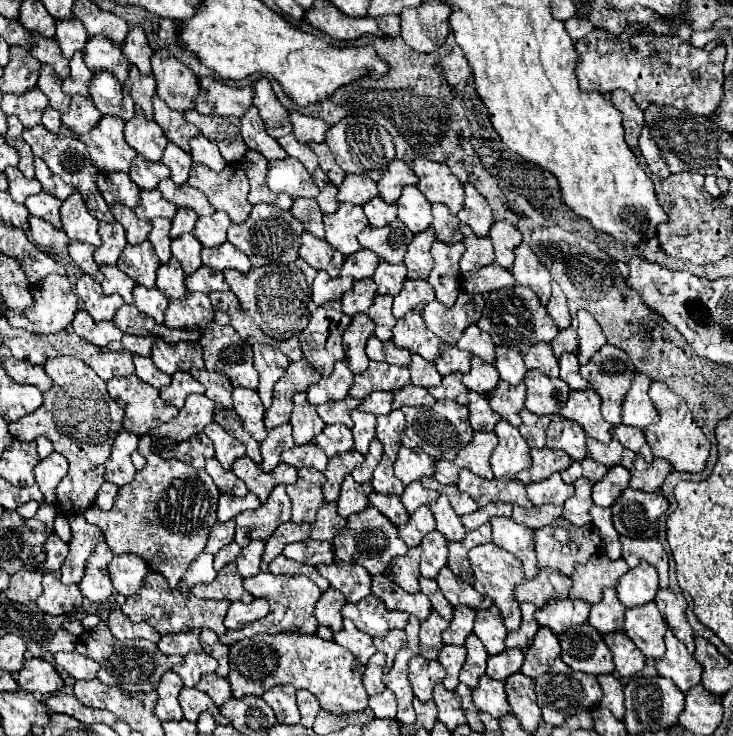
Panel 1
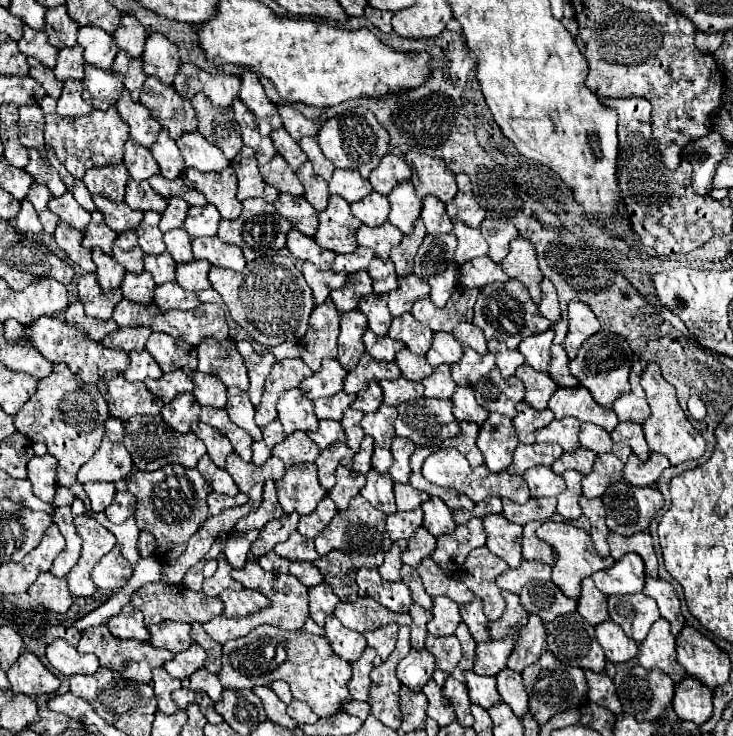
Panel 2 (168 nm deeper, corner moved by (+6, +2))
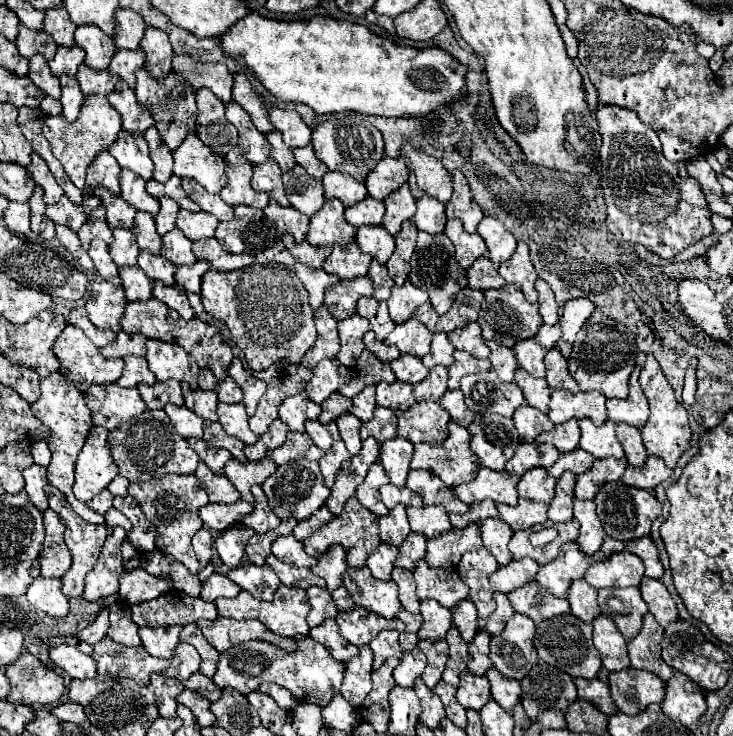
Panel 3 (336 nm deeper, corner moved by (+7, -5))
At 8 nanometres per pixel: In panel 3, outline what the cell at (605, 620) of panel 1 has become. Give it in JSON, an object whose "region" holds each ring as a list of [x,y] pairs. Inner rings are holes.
{"region":[[[584,579],[572,581],[568,589],[568,603],[570,603],[570,611],[586,623],[592,623],[600,615],[596,589],[592,589],[592,585],[588,585]]]}

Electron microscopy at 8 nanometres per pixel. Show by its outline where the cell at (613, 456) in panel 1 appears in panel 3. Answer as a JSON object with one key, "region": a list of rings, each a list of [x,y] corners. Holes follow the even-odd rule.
{"region":[[[588,417],[580,419],[580,429],[582,429],[582,437],[580,437],[580,447],[588,453],[592,453],[596,459],[606,459],[606,457],[624,457],[622,453],[622,445],[616,439],[616,423],[614,421],[606,421],[604,425],[594,425]]]}

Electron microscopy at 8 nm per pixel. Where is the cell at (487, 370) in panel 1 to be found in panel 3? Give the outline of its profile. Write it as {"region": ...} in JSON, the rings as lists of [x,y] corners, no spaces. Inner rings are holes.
{"region":[[[454,351],[454,363],[450,365],[450,375],[448,375],[448,389],[460,389],[460,379],[470,373],[480,373],[490,369],[488,359],[476,359],[470,353],[464,351]]]}

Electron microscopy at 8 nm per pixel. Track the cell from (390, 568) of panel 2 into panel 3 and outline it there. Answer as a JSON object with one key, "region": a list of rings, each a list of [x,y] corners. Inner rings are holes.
{"region":[[[380,541],[380,545],[374,549],[374,553],[368,555],[366,565],[370,567],[370,571],[372,571],[372,575],[374,575],[376,579],[390,581],[390,573],[392,573],[392,569],[394,569],[392,563],[394,563],[396,557],[398,557],[398,547]]]}

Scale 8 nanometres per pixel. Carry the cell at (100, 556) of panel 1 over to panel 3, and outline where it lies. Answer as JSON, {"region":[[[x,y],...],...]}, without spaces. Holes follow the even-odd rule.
{"region":[[[46,485],[46,495],[48,495],[48,501],[50,501],[50,509],[54,509],[58,513],[58,517],[62,519],[62,523],[66,525],[66,531],[64,531],[64,539],[66,539],[66,547],[70,549],[72,553],[72,567],[68,569],[68,573],[64,573],[62,577],[62,593],[66,597],[80,597],[82,595],[82,589],[84,589],[84,577],[94,569],[96,565],[96,559],[98,559],[98,553],[100,553],[100,547],[104,545],[106,537],[108,537],[108,531],[106,531],[106,523],[104,525],[92,525],[92,523],[86,523],[82,517],[78,517],[72,507],[68,505],[66,497],[54,487],[54,485]]]}

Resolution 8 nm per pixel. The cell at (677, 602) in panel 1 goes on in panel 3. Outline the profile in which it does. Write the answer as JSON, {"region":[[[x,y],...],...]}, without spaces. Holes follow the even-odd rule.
{"region":[[[644,577],[640,583],[640,593],[644,597],[644,601],[648,603],[648,611],[654,615],[654,619],[666,627],[668,623],[678,619],[678,609],[674,599],[670,597],[668,589],[664,587],[664,583],[660,579],[648,579]]]}

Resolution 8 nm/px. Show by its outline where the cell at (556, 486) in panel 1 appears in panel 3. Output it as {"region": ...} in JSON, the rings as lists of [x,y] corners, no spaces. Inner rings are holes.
{"region":[[[534,467],[520,477],[518,495],[524,499],[550,503],[554,497],[554,487],[556,487],[556,479],[550,477],[544,467]]]}

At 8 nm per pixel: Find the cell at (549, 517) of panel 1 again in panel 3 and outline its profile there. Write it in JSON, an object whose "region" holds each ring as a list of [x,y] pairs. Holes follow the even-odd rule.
{"region":[[[518,499],[516,507],[502,503],[502,505],[498,505],[498,511],[500,511],[500,519],[506,521],[514,531],[530,529],[532,525],[544,523],[548,519],[548,515],[546,515],[548,505],[530,501],[530,499]]]}

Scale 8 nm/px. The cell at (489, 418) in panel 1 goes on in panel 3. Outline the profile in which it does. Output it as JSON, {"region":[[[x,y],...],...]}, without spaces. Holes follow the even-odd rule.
{"region":[[[454,389],[454,391],[446,391],[444,397],[440,397],[440,405],[450,413],[450,417],[468,427],[472,421],[474,421],[474,411],[470,411],[466,405],[464,405],[464,395],[460,389]]]}

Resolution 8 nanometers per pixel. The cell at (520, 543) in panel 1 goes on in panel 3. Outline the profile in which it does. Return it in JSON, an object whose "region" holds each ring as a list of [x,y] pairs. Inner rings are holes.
{"region":[[[498,517],[482,519],[478,525],[480,525],[480,535],[484,541],[484,547],[496,557],[496,561],[500,565],[506,565],[508,561],[512,561],[512,553],[508,551],[508,541],[514,531],[510,529],[510,525],[500,521]]]}

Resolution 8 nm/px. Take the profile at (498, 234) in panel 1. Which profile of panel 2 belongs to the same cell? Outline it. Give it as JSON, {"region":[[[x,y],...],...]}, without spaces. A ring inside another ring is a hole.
{"region":[[[485,220],[481,224],[481,232],[489,242],[489,258],[497,264],[507,256],[511,240],[519,236],[517,228],[511,222],[501,222],[501,220]]]}

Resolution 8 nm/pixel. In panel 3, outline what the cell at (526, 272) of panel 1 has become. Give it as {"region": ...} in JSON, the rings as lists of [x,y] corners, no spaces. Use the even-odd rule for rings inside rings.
{"region":[[[524,241],[518,243],[514,255],[504,261],[500,265],[500,275],[506,279],[506,283],[514,283],[514,285],[520,285],[526,299],[530,303],[536,303],[538,301],[538,293],[534,289],[534,283],[538,279],[538,273],[530,261],[530,255],[528,255],[528,245]]]}

